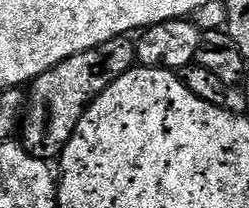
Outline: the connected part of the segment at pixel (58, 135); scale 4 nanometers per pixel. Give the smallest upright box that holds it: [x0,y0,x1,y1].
[20,36,136,163]

